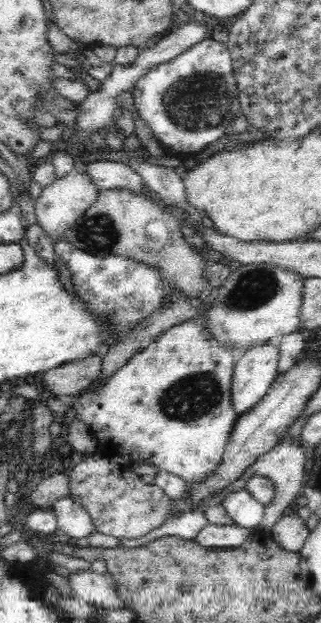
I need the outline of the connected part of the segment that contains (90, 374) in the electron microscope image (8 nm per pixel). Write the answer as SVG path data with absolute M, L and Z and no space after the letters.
M100 355L68 361L45 372L41 391L55 397L68 398L86 389L100 376L103 358Z

